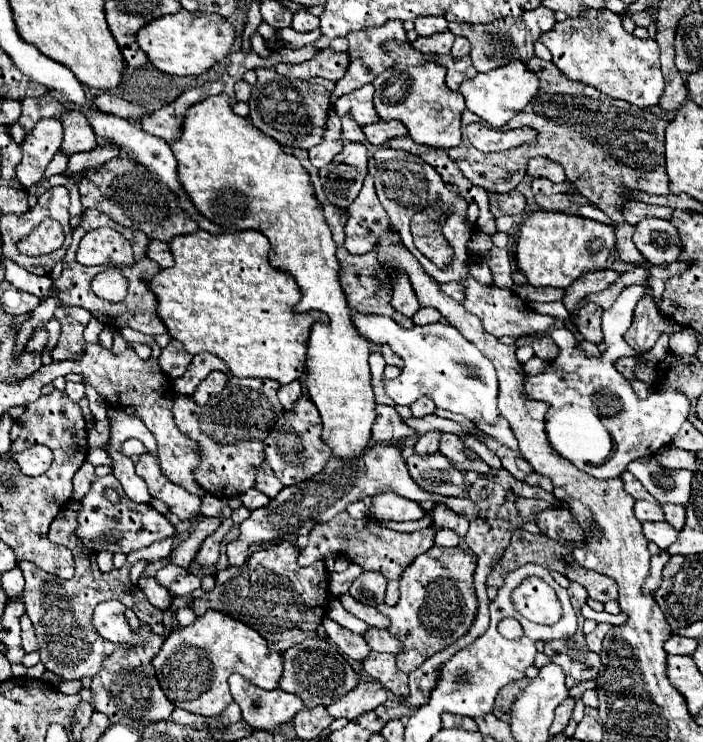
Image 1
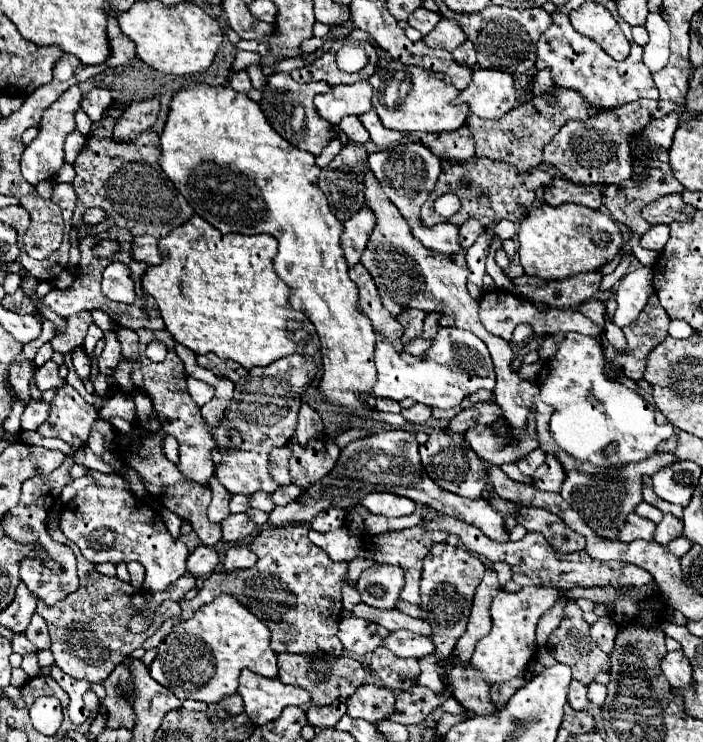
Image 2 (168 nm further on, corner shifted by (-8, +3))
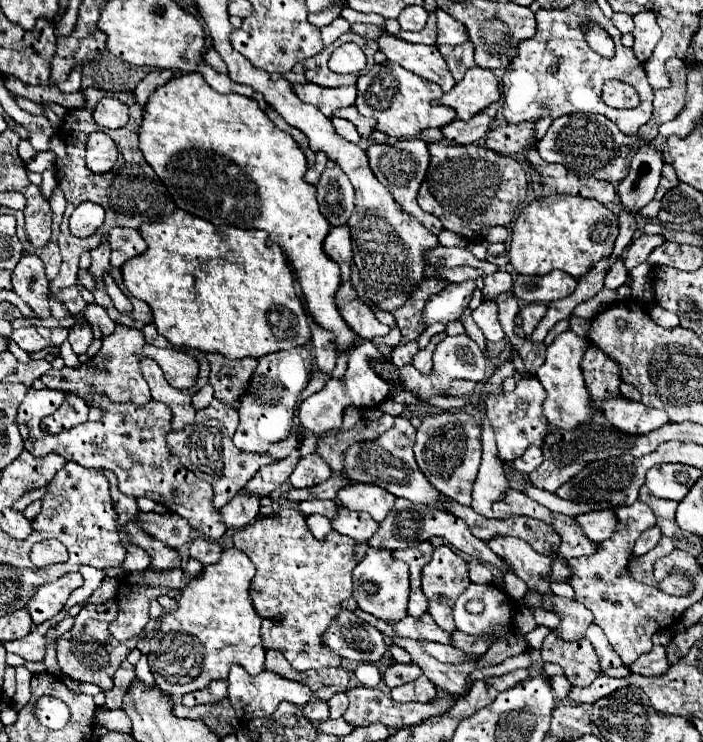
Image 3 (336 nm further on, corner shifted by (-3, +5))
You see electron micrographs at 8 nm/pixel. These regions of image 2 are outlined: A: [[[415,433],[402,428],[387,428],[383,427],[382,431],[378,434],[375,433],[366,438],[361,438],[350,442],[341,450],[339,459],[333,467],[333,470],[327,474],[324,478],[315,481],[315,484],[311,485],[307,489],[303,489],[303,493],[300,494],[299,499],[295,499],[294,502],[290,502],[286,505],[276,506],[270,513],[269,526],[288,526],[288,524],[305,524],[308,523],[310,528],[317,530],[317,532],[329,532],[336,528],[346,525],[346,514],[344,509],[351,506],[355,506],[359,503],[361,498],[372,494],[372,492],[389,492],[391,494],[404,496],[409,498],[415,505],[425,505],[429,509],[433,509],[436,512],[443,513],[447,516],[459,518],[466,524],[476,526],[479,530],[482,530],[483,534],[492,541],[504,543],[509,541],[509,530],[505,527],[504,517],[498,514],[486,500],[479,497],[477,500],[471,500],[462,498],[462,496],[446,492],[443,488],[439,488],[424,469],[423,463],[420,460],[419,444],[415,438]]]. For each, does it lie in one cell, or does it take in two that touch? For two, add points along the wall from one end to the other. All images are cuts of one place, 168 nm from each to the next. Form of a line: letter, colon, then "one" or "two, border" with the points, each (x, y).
A: two, border (343, 509), (331, 506), (320, 512), (309, 524)

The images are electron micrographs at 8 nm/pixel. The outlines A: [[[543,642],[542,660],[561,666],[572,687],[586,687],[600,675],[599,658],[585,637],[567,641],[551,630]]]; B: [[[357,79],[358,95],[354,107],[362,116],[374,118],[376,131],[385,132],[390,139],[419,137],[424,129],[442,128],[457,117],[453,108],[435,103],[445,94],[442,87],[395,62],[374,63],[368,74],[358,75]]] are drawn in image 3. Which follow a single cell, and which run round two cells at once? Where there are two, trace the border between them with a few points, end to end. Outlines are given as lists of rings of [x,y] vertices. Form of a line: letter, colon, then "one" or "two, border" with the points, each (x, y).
A: one
B: one

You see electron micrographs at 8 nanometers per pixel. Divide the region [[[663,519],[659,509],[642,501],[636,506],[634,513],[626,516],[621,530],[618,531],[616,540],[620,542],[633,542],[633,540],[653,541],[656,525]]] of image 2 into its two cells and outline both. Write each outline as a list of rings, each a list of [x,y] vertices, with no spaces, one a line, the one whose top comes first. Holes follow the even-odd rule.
[[[644,501],[636,506],[634,513],[641,518],[651,520],[651,522],[654,522],[655,525],[659,524],[661,519],[663,519],[663,514],[659,511],[659,509],[652,506],[652,504],[647,504],[647,502]]]
[[[635,513],[626,516],[621,530],[618,531],[616,540],[620,542],[633,542],[633,540],[653,541],[656,525],[651,520],[641,518]]]

